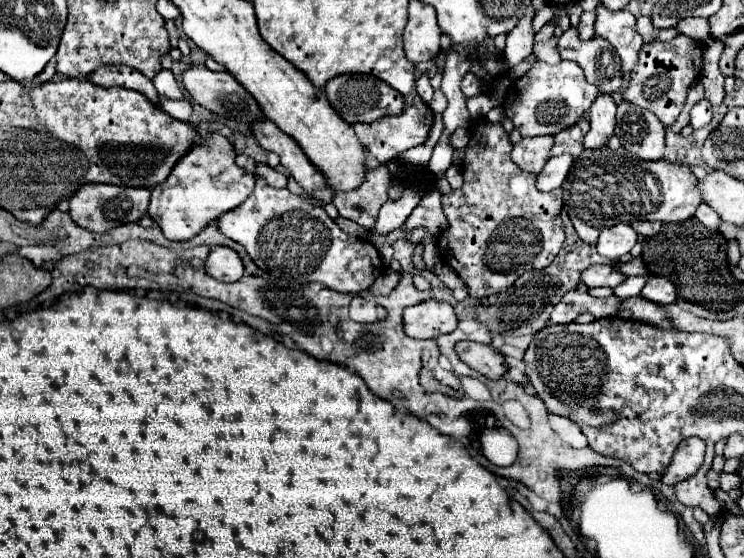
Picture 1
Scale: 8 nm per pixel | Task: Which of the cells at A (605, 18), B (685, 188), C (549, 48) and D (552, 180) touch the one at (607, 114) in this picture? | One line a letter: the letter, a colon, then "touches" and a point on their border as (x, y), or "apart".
A: touches (613, 101)
B: touches (595, 148)
C: apart
D: apart

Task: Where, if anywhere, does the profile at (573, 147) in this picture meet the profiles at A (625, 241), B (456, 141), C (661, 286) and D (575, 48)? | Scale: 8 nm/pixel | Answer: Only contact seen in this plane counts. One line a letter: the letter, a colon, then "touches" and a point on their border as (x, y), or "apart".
A: apart
B: apart
C: apart
D: apart

